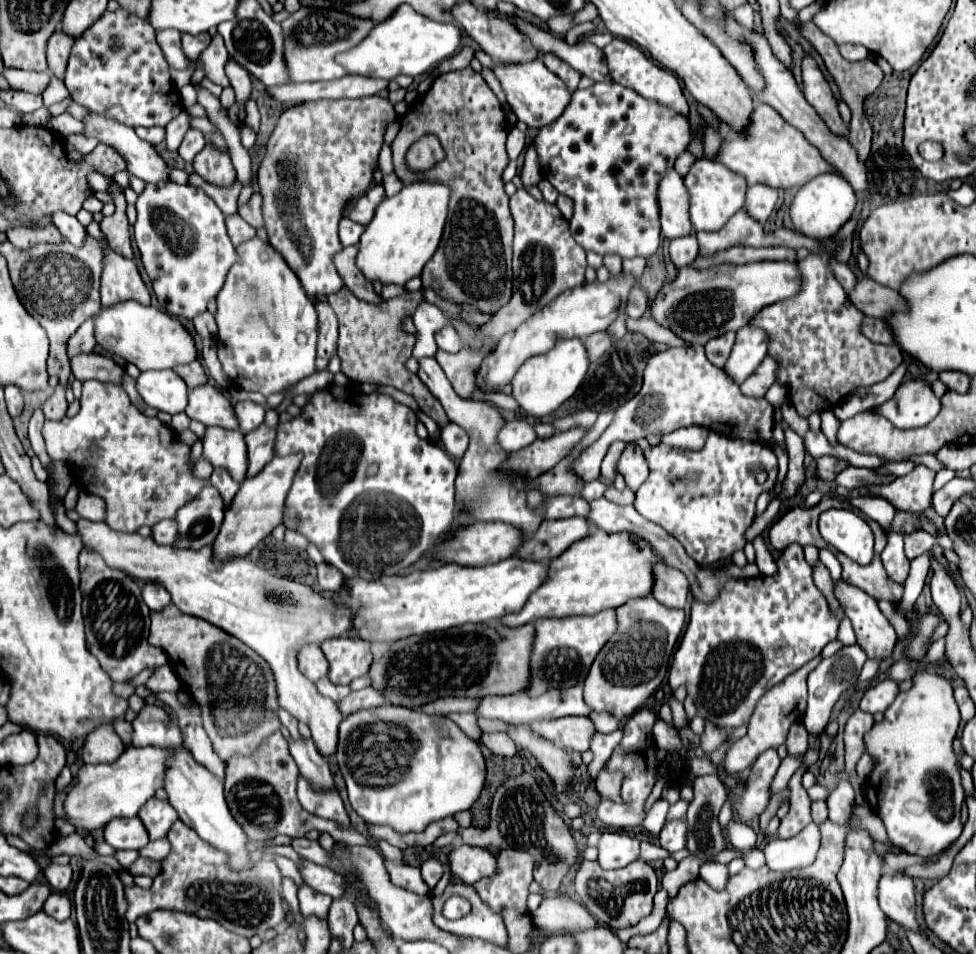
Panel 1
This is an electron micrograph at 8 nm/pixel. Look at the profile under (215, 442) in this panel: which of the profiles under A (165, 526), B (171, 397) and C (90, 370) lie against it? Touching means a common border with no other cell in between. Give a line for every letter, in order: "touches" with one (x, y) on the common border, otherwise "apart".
A: apart
B: apart
C: apart

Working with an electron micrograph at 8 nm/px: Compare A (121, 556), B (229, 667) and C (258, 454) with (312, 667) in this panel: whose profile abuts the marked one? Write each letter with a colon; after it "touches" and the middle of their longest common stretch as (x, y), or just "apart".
A: touches (297, 662)
B: apart
C: apart

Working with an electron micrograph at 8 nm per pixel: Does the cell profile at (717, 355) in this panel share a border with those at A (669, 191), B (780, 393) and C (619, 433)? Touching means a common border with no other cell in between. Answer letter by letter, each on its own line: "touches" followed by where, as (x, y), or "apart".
A: apart
B: apart
C: touches (709, 359)

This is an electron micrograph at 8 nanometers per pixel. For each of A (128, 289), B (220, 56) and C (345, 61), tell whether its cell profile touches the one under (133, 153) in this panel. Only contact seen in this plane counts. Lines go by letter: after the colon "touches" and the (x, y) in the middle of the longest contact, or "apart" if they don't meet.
A: apart
B: apart
C: apart

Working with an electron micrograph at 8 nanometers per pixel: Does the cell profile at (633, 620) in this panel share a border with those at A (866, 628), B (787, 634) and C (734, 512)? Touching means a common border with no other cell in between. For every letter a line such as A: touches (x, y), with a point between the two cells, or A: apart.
A: apart
B: touches (671, 658)
C: apart

